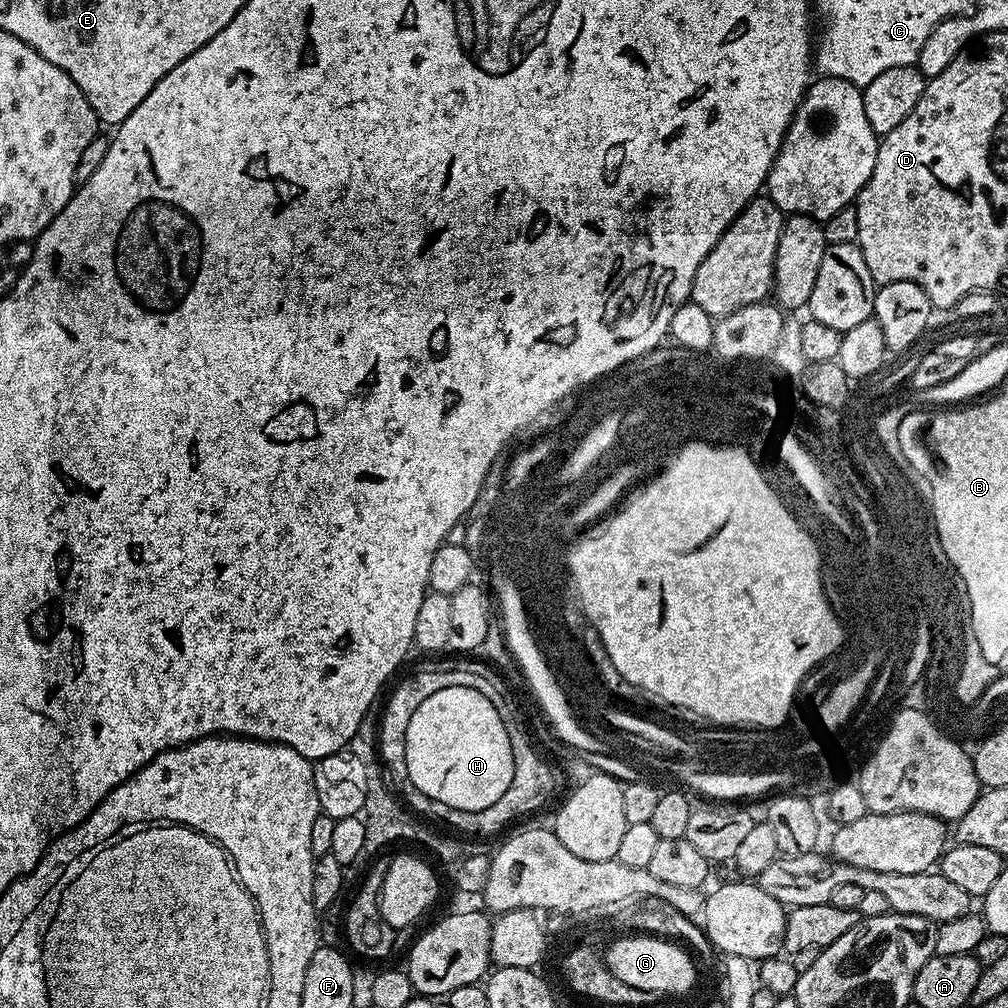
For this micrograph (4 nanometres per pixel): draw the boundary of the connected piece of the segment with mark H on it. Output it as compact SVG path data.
M452 688L452 692L432 696L432 700L428 700L428 704L416 712L412 728L408 728L408 768L412 768L412 781L416 780L416 784L428 792L428 796L448 800L448 804L456 804L456 808L484 808L484 804L492 804L492 800L504 792L508 776L514 775L512 743L499 712L492 712L492 708L488 708L488 703L476 692Z

